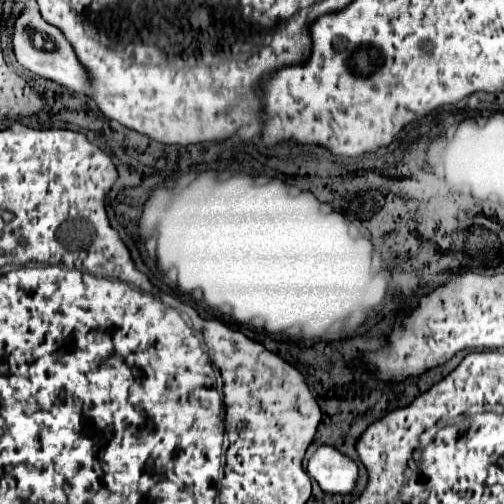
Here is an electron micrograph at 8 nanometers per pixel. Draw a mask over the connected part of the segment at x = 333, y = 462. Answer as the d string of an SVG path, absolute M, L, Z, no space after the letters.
M320 444L308 460L308 474L320 484L326 494L348 496L358 484L358 464L338 452L334 446Z

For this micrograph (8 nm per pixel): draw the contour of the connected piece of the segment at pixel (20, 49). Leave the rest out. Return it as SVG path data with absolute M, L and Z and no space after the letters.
M24 6L24 10L20 12L20 16L16 18L16 32L14 32L14 54L16 60L28 68L30 72L34 72L36 76L48 78L72 92L82 92L88 94L90 88L90 74L88 70L84 70L84 66L78 62L76 52L72 50L72 44L64 38L62 30L48 24L40 12L34 6Z

